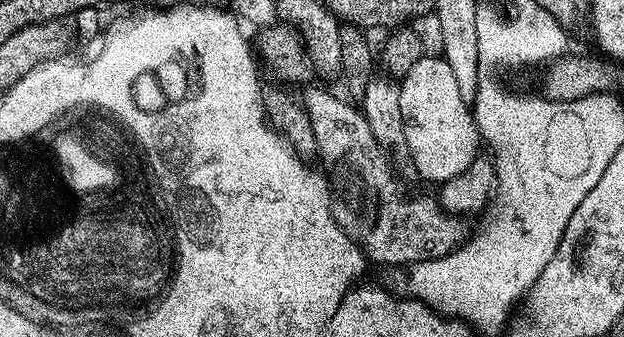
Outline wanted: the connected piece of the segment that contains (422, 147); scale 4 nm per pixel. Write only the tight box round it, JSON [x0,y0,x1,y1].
[398,55,481,183]

